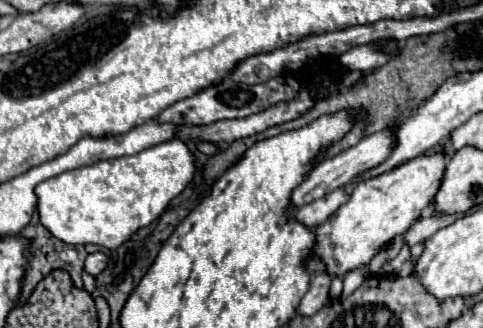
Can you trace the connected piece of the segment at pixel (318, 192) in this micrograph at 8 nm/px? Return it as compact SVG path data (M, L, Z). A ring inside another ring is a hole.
M388 128L386 130L380 130L376 134L370 134L370 136L364 136L356 146L336 154L334 158L328 158L328 160L322 160L314 166L314 170L304 178L304 182L300 186L294 188L292 196L290 196L290 208L292 210L298 210L302 208L304 204L312 202L312 200L318 200L326 194L330 194L332 190L336 188L342 188L346 186L348 182L354 180L354 176L358 176L360 172L372 168L372 166L378 166L380 162L384 162L384 158L388 158L388 150L392 150L392 138L388 138Z

